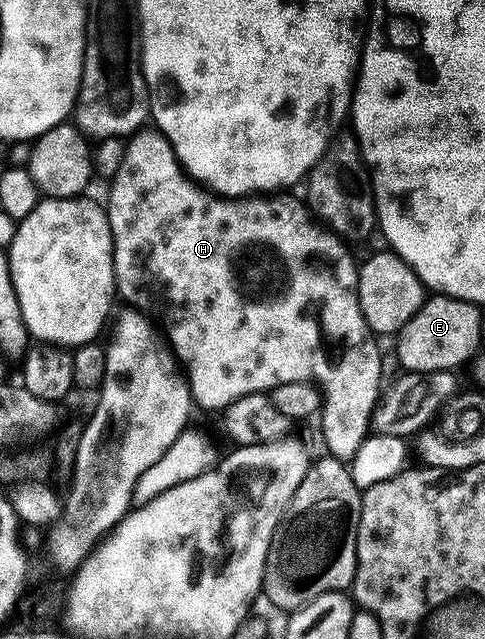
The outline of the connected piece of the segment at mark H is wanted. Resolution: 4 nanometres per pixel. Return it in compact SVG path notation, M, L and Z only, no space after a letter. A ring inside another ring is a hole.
M153 128L142 129L128 139L123 164L119 164L117 173L112 175L111 182L113 187L109 190L107 213L109 226L113 229L113 277L116 293L120 297L122 294L129 301L127 303L132 309L140 311L141 314L157 322L161 321L160 329L163 334L165 329L164 337L176 361L183 367L192 401L197 406L199 404L209 410L221 412L232 402L248 394L271 392L280 382L316 384L323 391L323 398L329 401L329 410L333 410L329 418L337 418L341 410L357 410L357 406L369 406L369 402L378 405L379 391L382 389L381 362L373 358L377 354L376 348L365 346L365 341L371 338L371 331L363 320L363 312L357 303L358 263L356 261L353 263L352 258L344 250L346 247L342 239L336 234L326 232L324 229L316 230L309 223L310 213L302 203L301 207L299 203L285 198L289 196L226 198L200 188L187 177L181 163L177 161L177 153L168 138Z

